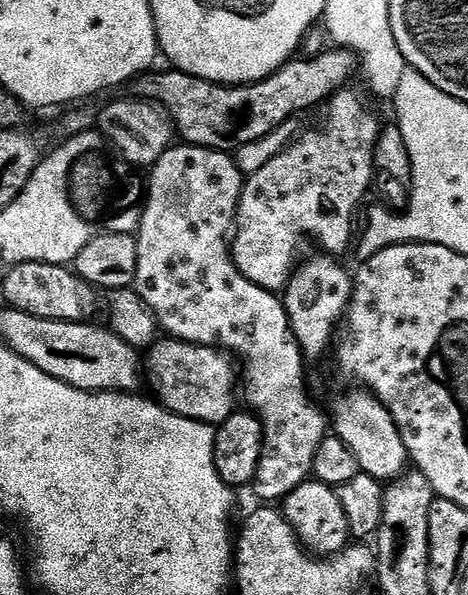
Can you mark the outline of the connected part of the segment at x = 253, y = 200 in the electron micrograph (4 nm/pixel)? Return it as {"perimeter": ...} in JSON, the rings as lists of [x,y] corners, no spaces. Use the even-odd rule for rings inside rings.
{"perimeter":[[[341,90],[327,101],[328,113],[324,116],[324,128],[317,132],[301,131],[288,147],[270,158],[262,170],[251,173],[244,181],[240,205],[236,211],[234,235],[230,241],[232,261],[246,278],[250,278],[250,282],[262,286],[267,292],[283,293],[293,272],[313,251],[312,240],[316,240],[320,247],[317,249],[321,253],[333,258],[340,258],[347,248],[349,251],[353,247],[352,219],[364,195],[370,192],[374,184],[374,146],[380,137],[382,121],[364,105],[363,98],[352,91]]]}

